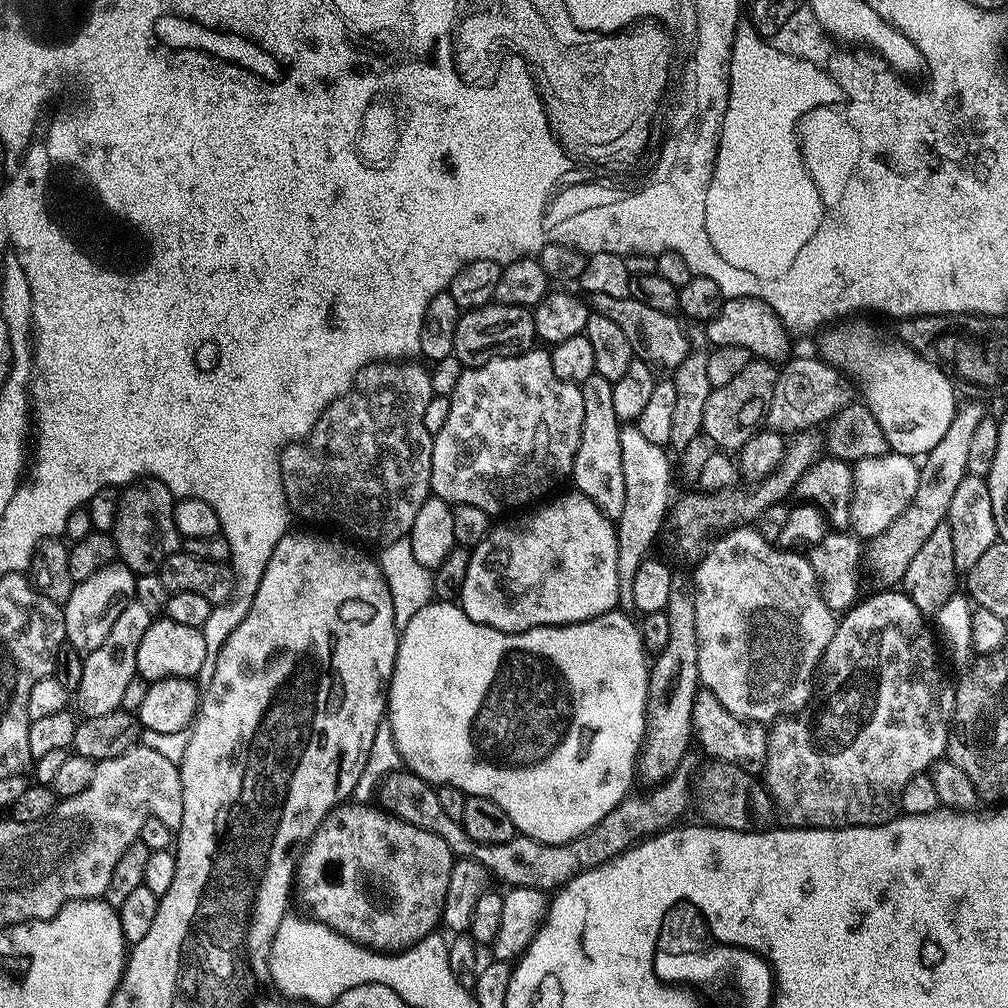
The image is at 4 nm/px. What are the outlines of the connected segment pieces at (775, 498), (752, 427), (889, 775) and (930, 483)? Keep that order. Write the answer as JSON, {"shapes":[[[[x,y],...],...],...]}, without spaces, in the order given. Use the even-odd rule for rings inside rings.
{"shapes":[[[[816,430],[795,433],[787,441],[780,461],[766,476],[751,482],[735,482],[728,488],[716,491],[695,490],[690,496],[684,496],[678,502],[676,500],[670,508],[670,524],[672,522],[680,535],[681,546],[694,547],[707,532],[718,534],[723,530],[755,525],[755,520],[759,521],[772,506],[783,505],[787,496],[791,497],[795,493],[802,476],[825,455],[826,440],[818,433]]],[[[753,359],[726,386],[713,388],[710,398],[706,398],[706,410],[702,410],[702,432],[710,436],[717,449],[723,453],[736,454],[752,433],[761,427],[770,402],[774,398],[777,369],[769,361]]],[[[903,590],[876,592],[873,596],[867,596],[839,617],[835,637],[830,638],[830,646],[826,646],[823,663],[826,668],[828,664],[828,673],[824,676],[820,705],[809,716],[800,714],[795,718],[781,719],[768,732],[768,757],[764,763],[762,779],[768,783],[767,795],[774,808],[784,815],[783,823],[793,828],[857,828],[884,824],[897,815],[900,795],[902,790],[906,790],[906,782],[910,782],[910,778],[915,776],[925,775],[948,750],[948,729],[952,722],[952,712],[956,708],[956,693],[953,685],[948,685],[940,677],[940,664],[936,661],[937,641],[934,639],[933,629],[924,625],[925,613],[920,612],[918,606],[914,606],[914,602],[910,602]]],[[[968,398],[957,403],[954,419],[950,421],[950,427],[946,429],[946,434],[942,434],[938,446],[930,450],[928,455],[923,457],[919,465],[920,485],[910,502],[910,506],[896,519],[888,529],[878,536],[871,537],[870,547],[866,556],[873,566],[888,580],[903,581],[906,574],[906,566],[910,566],[914,554],[922,550],[922,542],[930,538],[930,533],[934,531],[934,526],[945,523],[950,510],[950,502],[954,498],[954,490],[958,490],[958,482],[962,482],[964,475],[968,473],[966,461],[969,454],[969,447],[974,430],[978,427],[978,422],[986,415],[986,408],[976,404],[975,399]]]]}

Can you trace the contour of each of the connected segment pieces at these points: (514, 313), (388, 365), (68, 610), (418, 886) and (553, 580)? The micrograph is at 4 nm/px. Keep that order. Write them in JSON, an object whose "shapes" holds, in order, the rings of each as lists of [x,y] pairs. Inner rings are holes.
{"shapes":[[[[493,302],[481,308],[471,308],[461,315],[458,330],[454,330],[452,355],[458,357],[465,368],[481,368],[494,358],[529,352],[536,343],[536,327],[529,309]]],[[[380,358],[363,365],[352,387],[320,413],[310,434],[281,447],[280,487],[295,519],[297,516],[308,524],[333,524],[353,536],[348,537],[353,541],[361,540],[356,541],[361,545],[383,546],[407,537],[422,502],[428,500],[432,490],[433,433],[426,430],[424,419],[434,393],[429,369],[416,362],[412,358]]],[[[114,562],[91,578],[73,583],[70,598],[62,607],[64,639],[72,644],[74,650],[87,654],[102,646],[106,634],[110,634],[110,626],[114,626],[114,618],[122,614],[124,607],[136,595],[136,577],[136,573],[130,571],[125,564]]],[[[345,802],[332,809],[322,826],[312,835],[300,857],[298,896],[312,904],[315,919],[323,920],[338,934],[356,944],[380,952],[397,953],[437,931],[442,920],[444,898],[450,886],[454,857],[438,834],[410,826],[391,812],[364,802]]],[[[569,490],[565,496],[555,496],[544,502],[549,504],[541,503],[536,506],[541,508],[533,507],[528,510],[533,512],[525,511],[520,514],[525,516],[517,520],[497,523],[487,538],[471,549],[470,566],[466,569],[466,582],[462,582],[458,603],[475,624],[490,626],[499,632],[525,632],[531,628],[548,628],[552,624],[592,620],[620,604],[618,546],[613,521],[578,491]]]]}

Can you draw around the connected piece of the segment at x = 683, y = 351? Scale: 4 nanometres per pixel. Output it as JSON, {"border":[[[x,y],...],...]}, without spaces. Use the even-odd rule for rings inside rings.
{"border":[[[598,294],[592,298],[592,308],[597,315],[610,318],[622,329],[633,355],[637,359],[648,362],[653,368],[661,370],[666,368],[668,372],[682,364],[692,351],[692,345],[688,340],[682,323],[673,313],[653,310],[642,302],[632,297],[613,298],[606,294]]]}

